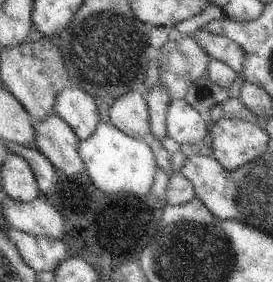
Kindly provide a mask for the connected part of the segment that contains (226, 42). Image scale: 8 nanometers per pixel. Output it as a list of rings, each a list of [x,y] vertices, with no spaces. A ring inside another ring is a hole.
[[[197,30],[193,34],[193,37],[210,58],[215,58],[226,63],[226,65],[234,69],[236,74],[243,73],[243,62],[246,59],[246,51],[236,41],[202,30]]]

